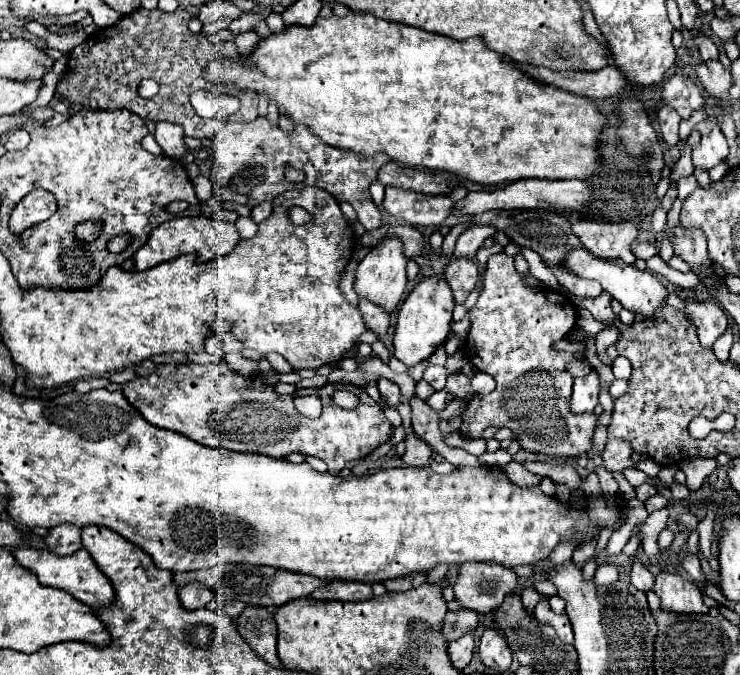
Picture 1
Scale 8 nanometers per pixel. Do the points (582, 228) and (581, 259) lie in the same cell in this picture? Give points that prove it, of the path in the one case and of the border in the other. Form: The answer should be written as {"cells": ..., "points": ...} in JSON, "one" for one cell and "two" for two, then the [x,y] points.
{"cells":"two","points":[[583,248],[604,259],[622,259],[626,265],[634,264]]}

